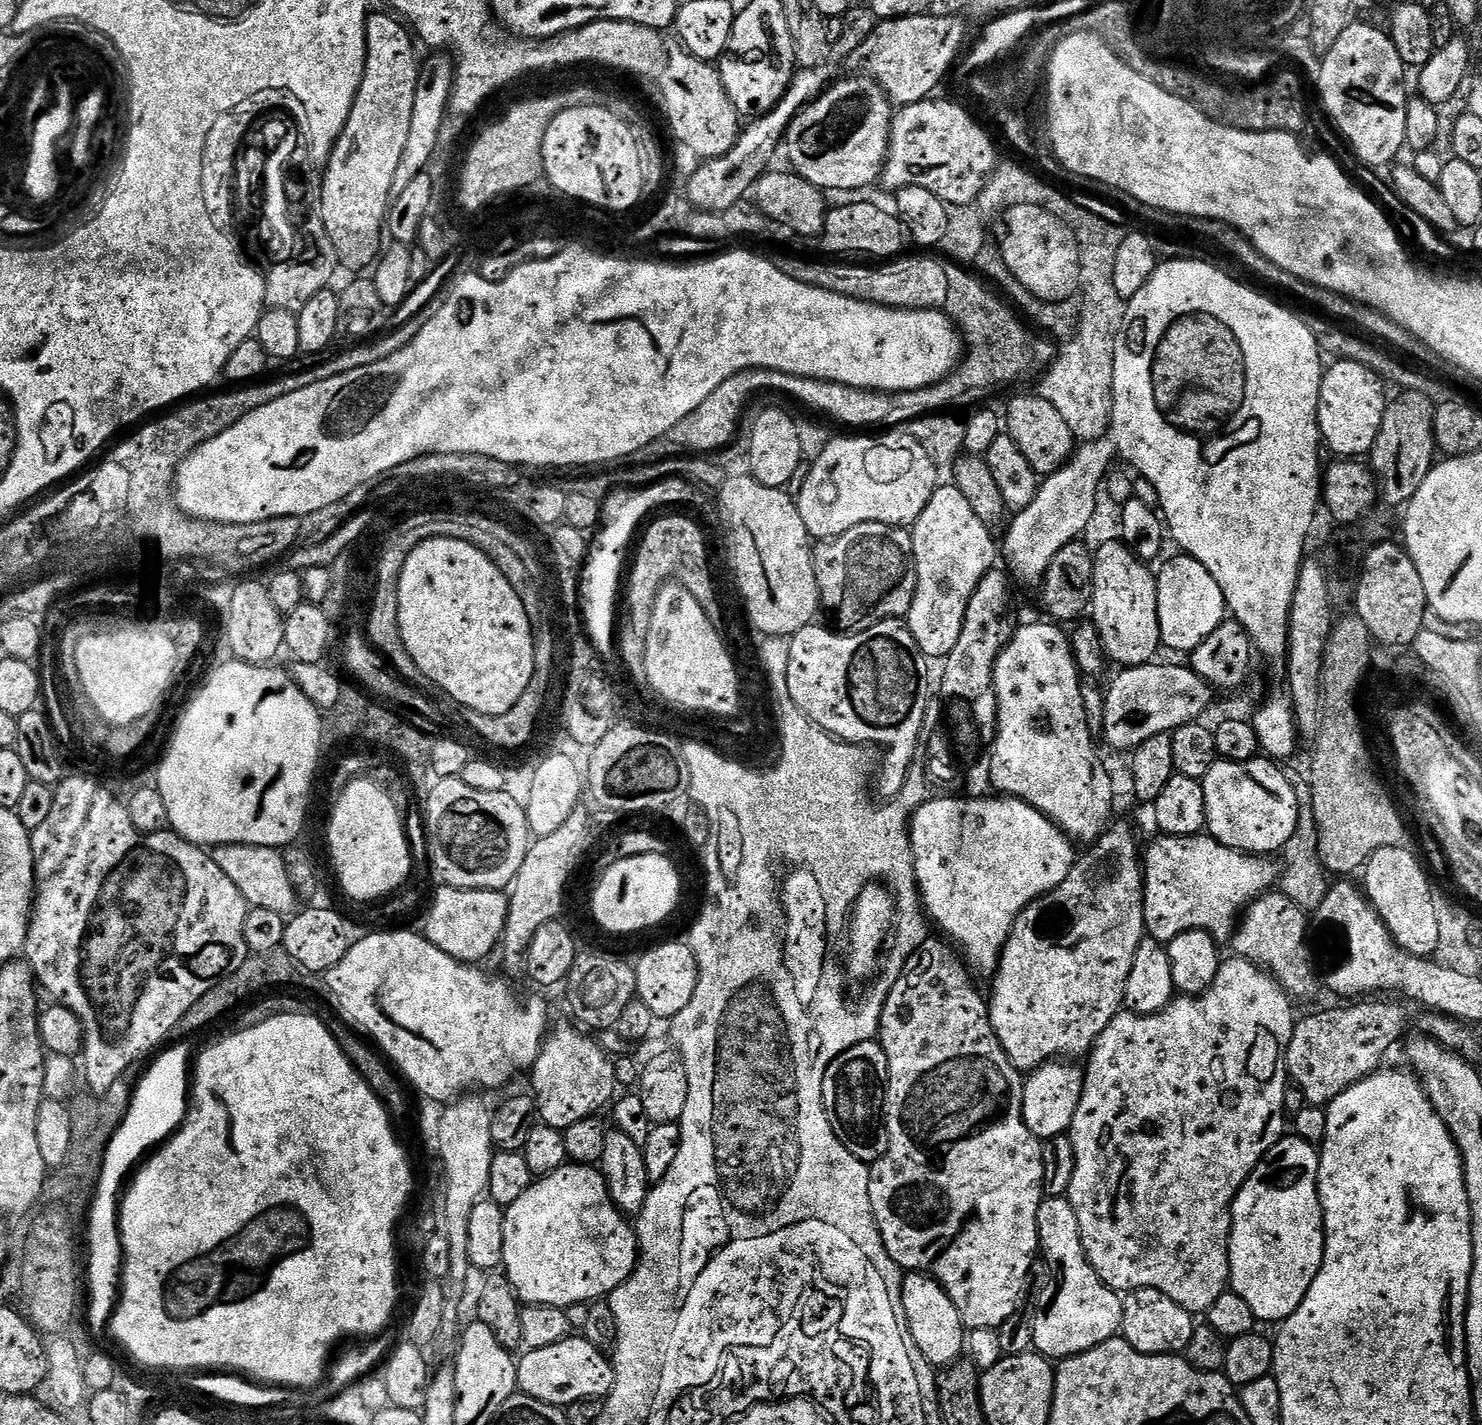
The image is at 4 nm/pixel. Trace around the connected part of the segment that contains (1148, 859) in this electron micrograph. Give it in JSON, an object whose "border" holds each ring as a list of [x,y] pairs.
{"border":[[[1160,834],[1157,835],[1157,837],[1157,840],[1149,846],[1148,852],[1146,848],[1146,855],[1142,860],[1142,871],[1144,874],[1144,927],[1147,935],[1151,937],[1151,939],[1167,942],[1178,938],[1178,934],[1182,934],[1183,932],[1198,930],[1199,932],[1209,932],[1217,942],[1231,941],[1238,927],[1238,917],[1243,913],[1244,909],[1247,908],[1256,897],[1263,896],[1265,892],[1269,891],[1269,889],[1277,883],[1278,868],[1277,865],[1275,868],[1275,866],[1268,861],[1271,859],[1261,858],[1256,854],[1245,854],[1233,848],[1227,848],[1219,844],[1213,836],[1207,834],[1201,834],[1199,836],[1165,836]]]}

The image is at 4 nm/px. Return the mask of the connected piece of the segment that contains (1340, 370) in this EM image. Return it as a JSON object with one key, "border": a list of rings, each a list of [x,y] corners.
{"border":[[[1336,360],[1325,371],[1324,381],[1320,384],[1320,402],[1318,414],[1326,417],[1326,448],[1333,452],[1336,458],[1364,458],[1371,453],[1378,430],[1382,426],[1382,418],[1386,407],[1384,388],[1379,376],[1375,374],[1360,374],[1364,376],[1348,376],[1348,372],[1361,371],[1358,362]]]}

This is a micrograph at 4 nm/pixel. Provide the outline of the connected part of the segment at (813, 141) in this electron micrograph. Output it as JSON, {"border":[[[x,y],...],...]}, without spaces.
{"border":[[[852,74],[849,80],[840,80],[824,89],[820,96],[812,101],[811,104],[805,106],[800,113],[792,120],[786,135],[786,148],[788,144],[788,160],[796,175],[806,178],[806,182],[810,182],[814,186],[818,186],[821,190],[829,190],[828,188],[864,188],[867,184],[875,185],[880,175],[880,169],[884,166],[884,160],[888,157],[888,135],[892,129],[892,117],[894,115],[894,105],[888,99],[887,93],[884,92],[883,86],[871,76],[863,74]]]}

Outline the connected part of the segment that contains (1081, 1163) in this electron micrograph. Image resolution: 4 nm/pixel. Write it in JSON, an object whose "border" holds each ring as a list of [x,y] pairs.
{"border":[[[1239,958],[1225,959],[1221,963],[1218,974],[1214,978],[1214,982],[1205,991],[1198,996],[1181,995],[1179,998],[1173,999],[1168,1007],[1162,1009],[1161,1012],[1155,1012],[1149,1016],[1135,1016],[1134,1013],[1127,1010],[1121,1011],[1110,1022],[1110,1026],[1106,1026],[1106,1030],[1102,1030],[1102,1034],[1093,1044],[1090,1055],[1086,1060],[1086,1071],[1084,1073],[1084,1089],[1082,1090],[1082,1098],[1078,1102],[1078,1110],[1074,1110],[1074,1118],[1070,1129],[1070,1137],[1073,1144],[1073,1178],[1069,1182],[1069,1188],[1066,1199],[1070,1202],[1070,1206],[1074,1206],[1074,1214],[1078,1214],[1078,1226],[1080,1227],[1080,1237],[1082,1238],[1082,1246],[1084,1253],[1088,1255],[1088,1261],[1094,1266],[1094,1270],[1102,1278],[1102,1282],[1106,1282],[1106,1286],[1110,1286],[1114,1291],[1121,1294],[1133,1292],[1136,1288],[1153,1288],[1162,1294],[1166,1294],[1170,1298],[1174,1298],[1174,1302],[1178,1302],[1178,1306],[1182,1306],[1193,1314],[1206,1314],[1210,1310],[1210,1306],[1214,1306],[1214,1302],[1218,1302],[1218,1298],[1222,1298],[1224,1292],[1229,1291],[1230,1281],[1230,1258],[1228,1257],[1228,1239],[1232,1233],[1232,1203],[1238,1194],[1238,1190],[1246,1182],[1246,1178],[1258,1166],[1258,1162],[1265,1156],[1272,1147],[1279,1141],[1280,1137],[1285,1135],[1284,1128],[1284,1099],[1288,1096],[1288,1088],[1290,1089],[1290,1077],[1286,1071],[1284,1056],[1288,1053],[1290,1046],[1290,1038],[1292,1031],[1296,1029],[1297,1017],[1292,1016],[1293,1001],[1290,999],[1284,987],[1272,977],[1269,972],[1264,971],[1257,964],[1251,964],[1249,960],[1241,960]]]}

